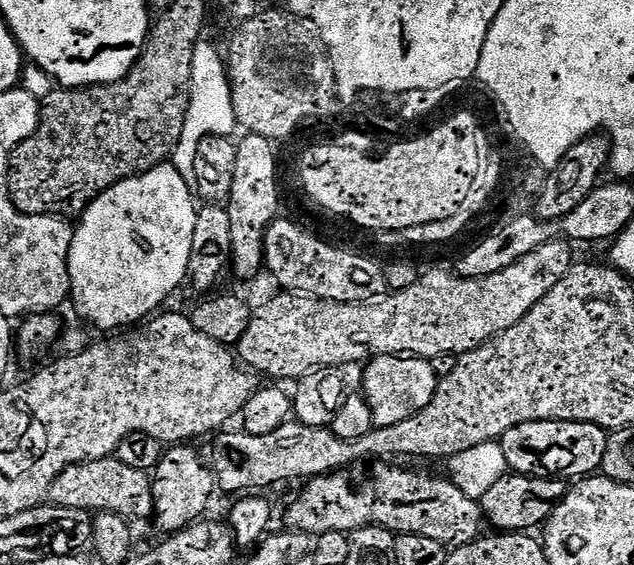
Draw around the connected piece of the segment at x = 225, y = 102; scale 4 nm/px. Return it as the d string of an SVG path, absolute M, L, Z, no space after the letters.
M202 41L197 44L195 58L192 62L191 101L187 109L187 121L183 125L183 137L171 156L171 162L183 177L183 181L187 181L190 185L196 181L196 147L204 138L229 137L233 135L233 130L238 130L238 127L231 89L229 88L229 72L226 60L223 58L222 52L220 55L208 41Z

